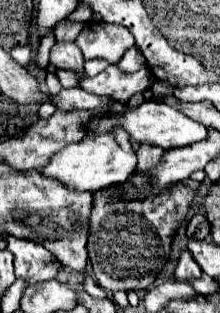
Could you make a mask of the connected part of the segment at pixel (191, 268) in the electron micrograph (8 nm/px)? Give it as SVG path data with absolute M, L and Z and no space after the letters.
M183 250L181 252L181 258L179 258L179 264L177 264L177 270L175 270L175 278L177 282L189 282L189 280L195 280L195 278L201 278L201 268L199 264L195 264L193 256L189 254L189 250Z

